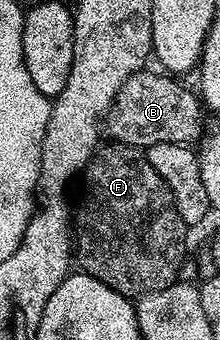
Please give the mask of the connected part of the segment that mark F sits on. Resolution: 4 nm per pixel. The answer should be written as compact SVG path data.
M106 141L94 152L92 160L94 161L94 167L90 167L90 176L85 179L86 191L84 192L84 197L77 200L76 214L72 219L72 247L76 252L77 266L79 263L79 265L82 266L79 268L81 268L85 274L96 277L100 281L104 281L104 285L116 289L116 293L120 293L127 297L141 297L179 282L180 275L178 275L178 270L181 269L182 262L186 259L186 231L188 231L188 225L180 217L180 213L174 204L172 193L164 181L164 177L160 177L160 173L156 173L156 169L152 169L152 165L148 161L145 150L140 147L129 147L123 143Z

